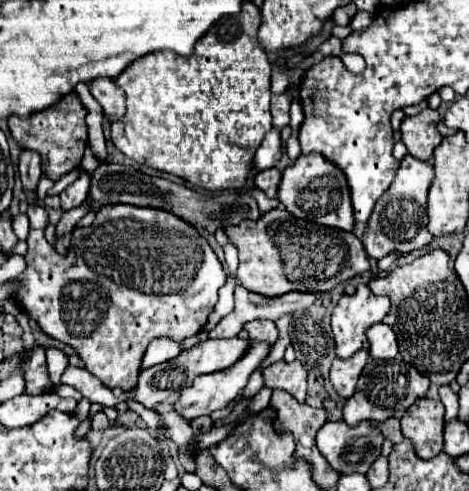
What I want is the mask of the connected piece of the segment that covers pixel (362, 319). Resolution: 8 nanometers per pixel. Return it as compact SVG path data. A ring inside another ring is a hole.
M358 284L352 296L344 294L332 312L332 332L336 356L350 358L360 348L368 348L366 328L382 322L390 308L386 296L376 296L366 284Z

